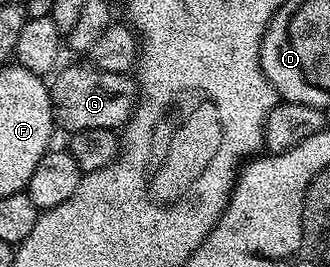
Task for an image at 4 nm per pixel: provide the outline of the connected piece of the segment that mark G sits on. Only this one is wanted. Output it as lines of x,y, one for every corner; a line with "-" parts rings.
91,64
68,66
62,70
50,82
52,117
59,129
61,126
65,132
86,128
116,130
132,117
138,101
138,87
129,75
102,72

